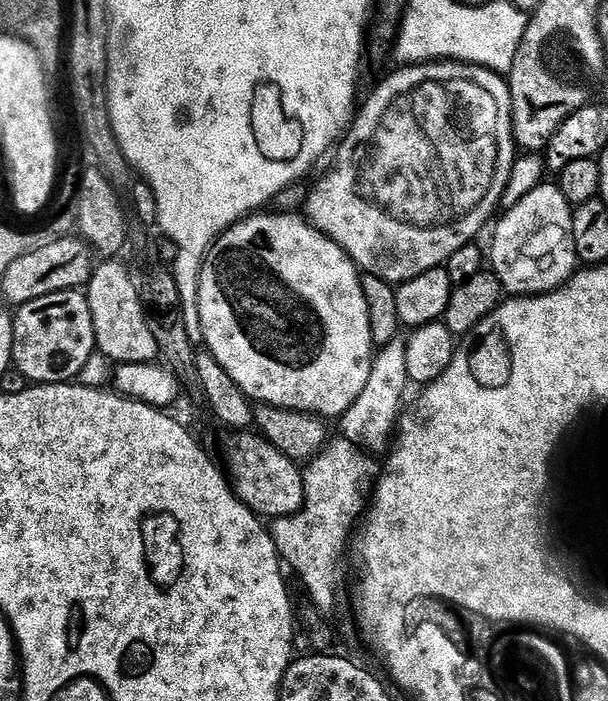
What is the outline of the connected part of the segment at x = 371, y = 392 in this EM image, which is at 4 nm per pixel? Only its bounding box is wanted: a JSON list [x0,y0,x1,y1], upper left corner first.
[339,337,408,456]

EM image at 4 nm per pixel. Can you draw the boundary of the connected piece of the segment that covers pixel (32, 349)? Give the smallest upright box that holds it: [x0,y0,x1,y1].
[12,290,97,385]

